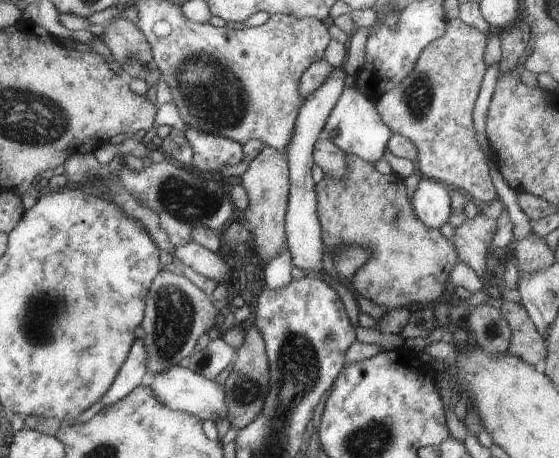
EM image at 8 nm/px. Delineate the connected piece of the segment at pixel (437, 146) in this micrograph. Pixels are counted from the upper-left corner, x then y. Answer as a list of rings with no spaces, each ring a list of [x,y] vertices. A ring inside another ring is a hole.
[[[459,18],[448,19],[445,34],[431,41],[423,49],[409,76],[405,77],[393,90],[383,93],[376,102],[378,113],[393,133],[410,139],[418,148],[415,165],[423,178],[435,179],[449,188],[463,190],[475,200],[489,204],[498,198],[498,194],[490,177],[487,156],[477,140],[472,119],[475,101],[488,67],[483,61],[488,38],[489,36],[479,32],[475,27],[467,26]]]

